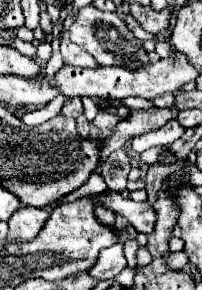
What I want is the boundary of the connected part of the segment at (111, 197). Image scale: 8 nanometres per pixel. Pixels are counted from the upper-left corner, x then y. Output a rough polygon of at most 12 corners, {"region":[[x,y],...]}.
{"region":[[121,193],[93,195],[103,205],[125,217],[139,233],[151,233],[155,211]]}

